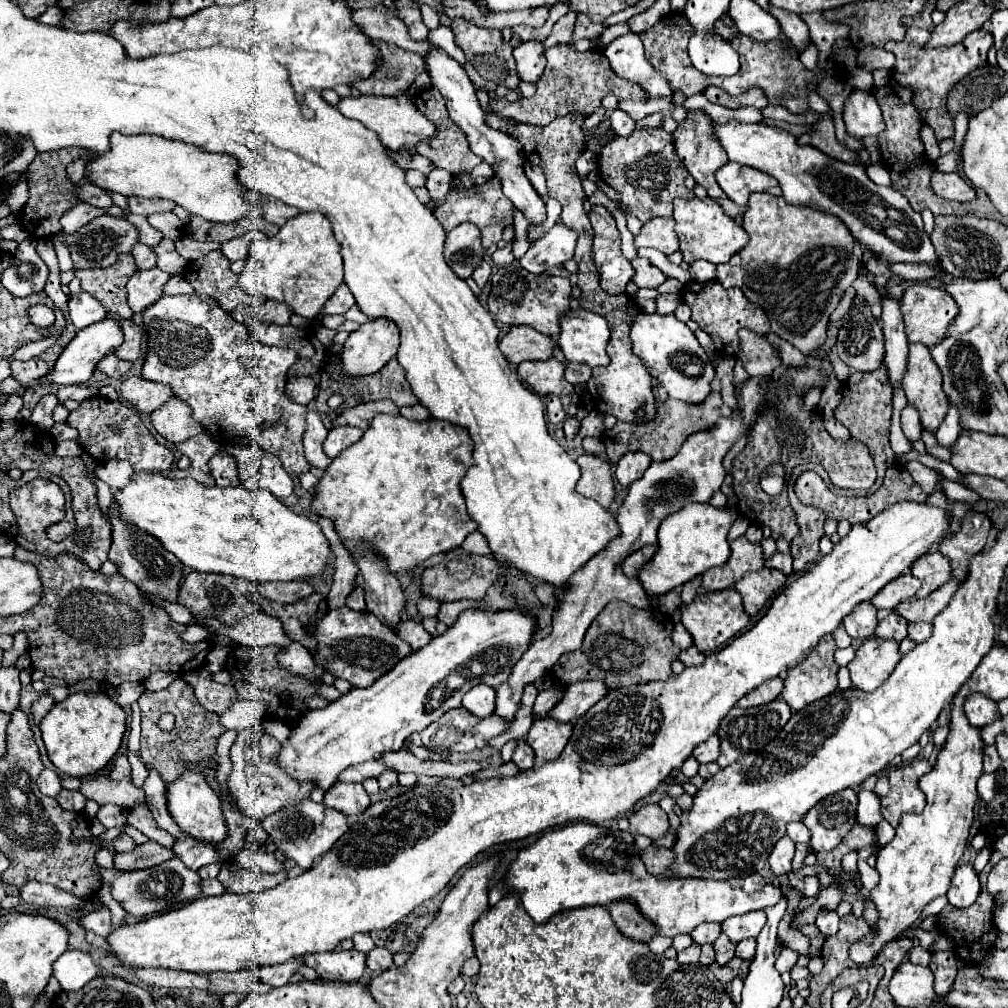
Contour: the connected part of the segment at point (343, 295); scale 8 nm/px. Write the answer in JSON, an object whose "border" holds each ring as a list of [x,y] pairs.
{"border":[[[342,283],[342,285],[336,289],[336,293],[324,303],[324,307],[320,309],[320,315],[318,315],[318,317],[322,319],[324,315],[342,315],[342,313],[346,313],[352,305],[354,305],[354,295],[352,295],[346,283]]]}

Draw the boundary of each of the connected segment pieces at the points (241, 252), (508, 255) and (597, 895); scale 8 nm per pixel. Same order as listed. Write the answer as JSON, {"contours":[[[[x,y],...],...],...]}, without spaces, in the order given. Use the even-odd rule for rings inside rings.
{"contours":[[[[248,231],[236,239],[230,239],[226,243],[222,243],[222,253],[228,261],[238,261],[238,259],[246,259],[248,257],[248,247],[250,247],[250,241],[254,241],[258,235],[262,235],[260,231]]],[[[506,243],[506,247],[502,247],[502,249],[496,249],[490,255],[490,259],[496,265],[508,265],[508,263],[512,263],[514,261],[514,257],[512,257],[512,243]]],[[[590,823],[566,825],[564,829],[544,833],[534,845],[522,849],[510,863],[504,885],[508,889],[506,893],[520,895],[526,913],[538,925],[546,923],[560,911],[588,905],[606,905],[610,899],[634,895],[634,899],[638,899],[638,907],[642,907],[648,919],[660,927],[664,937],[692,933],[692,929],[700,923],[722,923],[732,915],[744,915],[748,911],[772,907],[782,899],[782,891],[772,883],[766,883],[760,891],[748,895],[732,881],[658,879],[646,873],[630,833],[614,833],[606,827]]]]}

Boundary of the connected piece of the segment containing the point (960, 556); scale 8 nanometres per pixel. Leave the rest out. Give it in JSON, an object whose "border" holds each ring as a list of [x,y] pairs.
{"border":[[[968,513],[960,529],[950,535],[942,545],[940,553],[952,561],[952,569],[968,571],[970,559],[984,549],[990,533],[990,519],[984,513]]]}

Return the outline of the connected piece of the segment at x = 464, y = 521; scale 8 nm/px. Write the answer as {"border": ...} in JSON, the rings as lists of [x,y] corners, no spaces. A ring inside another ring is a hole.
{"border":[[[376,415],[374,417],[374,423],[370,425],[370,429],[364,433],[364,437],[354,443],[354,447],[350,447],[348,451],[342,451],[332,463],[330,467],[324,471],[324,475],[318,479],[316,483],[316,491],[314,491],[314,497],[312,497],[312,507],[310,511],[318,517],[328,517],[334,521],[334,529],[336,533],[340,535],[342,541],[364,541],[368,549],[372,549],[374,553],[382,555],[382,559],[386,561],[386,569],[396,575],[398,571],[410,571],[414,569],[416,565],[424,563],[426,559],[434,557],[434,555],[442,555],[442,553],[448,553],[456,547],[462,545],[462,541],[466,539],[468,533],[474,531],[474,521],[466,515],[466,505],[464,505],[464,499],[462,499],[462,491],[460,491],[460,479],[462,475],[466,473],[468,465],[472,463],[472,449],[474,449],[474,443],[470,443],[470,437],[466,433],[466,429],[460,429],[458,425],[452,425],[452,423],[444,423],[444,421],[408,421],[404,419],[402,415]]]}

